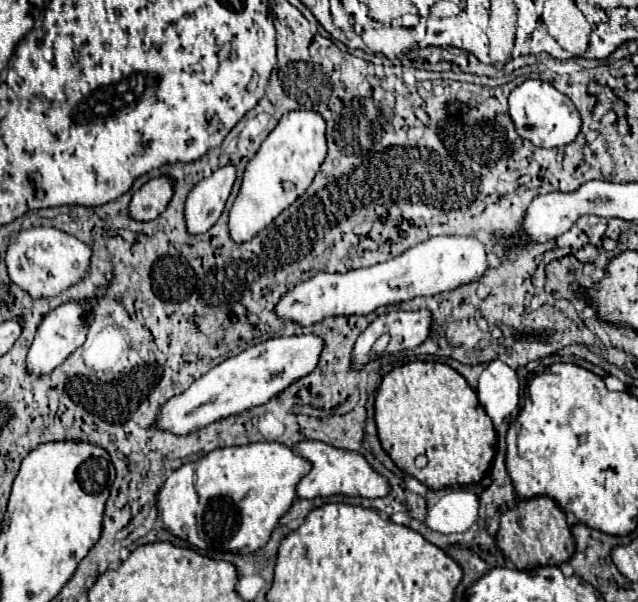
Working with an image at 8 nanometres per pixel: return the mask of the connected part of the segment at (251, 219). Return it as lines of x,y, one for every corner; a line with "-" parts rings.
299,109
283,115
245,169
239,197
229,213
231,239
243,243
265,229
283,209
287,209
299,195
307,191
325,155
325,119
321,119
317,111

